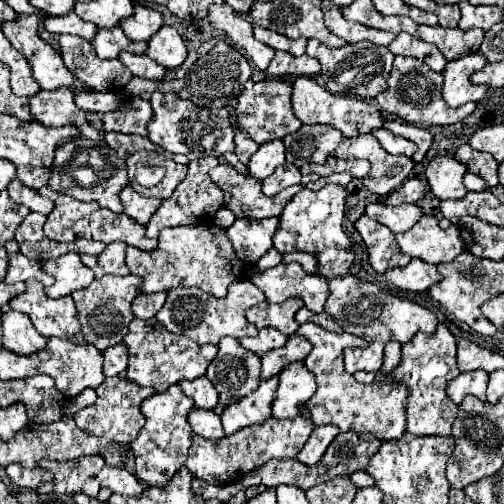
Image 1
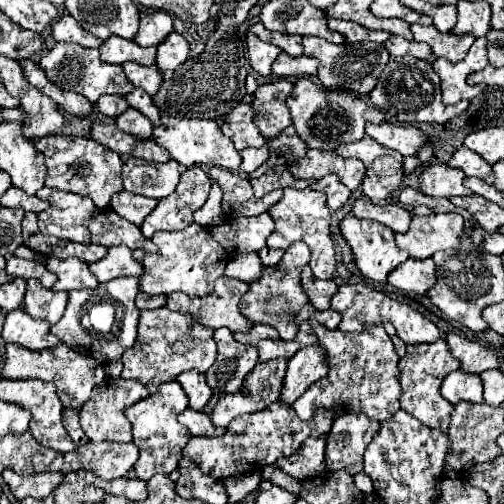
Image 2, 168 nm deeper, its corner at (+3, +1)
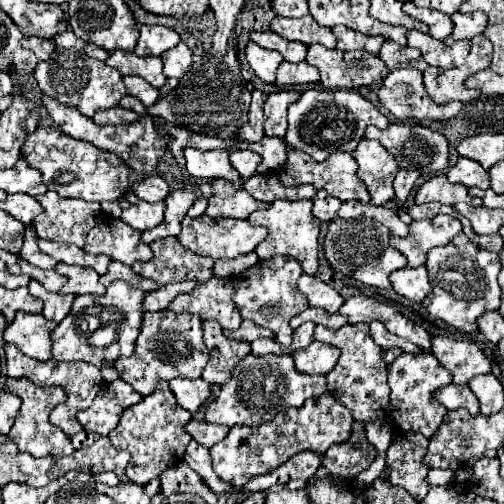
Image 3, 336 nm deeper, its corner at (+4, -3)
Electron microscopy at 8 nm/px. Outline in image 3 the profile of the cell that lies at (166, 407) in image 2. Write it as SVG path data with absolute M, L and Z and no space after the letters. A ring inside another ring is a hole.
M164 380L158 382L158 388L150 396L144 396L142 402L122 412L118 428L110 432L110 442L116 448L124 448L132 454L132 460L126 468L126 476L130 482L144 486L150 480L158 478L166 468L180 464L184 460L186 446L192 440L190 434L184 432L184 426L190 418L192 418L190 412L186 412L184 408L178 408L178 402L174 400L168 388L168 382Z

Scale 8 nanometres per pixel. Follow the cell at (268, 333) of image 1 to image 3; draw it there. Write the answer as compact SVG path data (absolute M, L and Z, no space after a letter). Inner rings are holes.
M244 320L244 322L242 322L242 326L240 326L238 330L234 330L234 332L226 330L224 334L226 334L228 338L242 340L242 342L254 342L254 340L258 340L258 338L274 338L274 334L272 334L270 330L260 328L260 326L258 326L258 324L254 324L252 320Z

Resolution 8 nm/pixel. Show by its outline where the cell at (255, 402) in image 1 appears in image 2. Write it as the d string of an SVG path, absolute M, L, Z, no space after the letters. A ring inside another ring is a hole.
M283 358L259 362L243 380L243 386L235 394L225 394L219 398L211 412L213 426L227 428L227 424L241 416L253 414L269 404L273 404L281 396L283 378L285 378L287 362Z

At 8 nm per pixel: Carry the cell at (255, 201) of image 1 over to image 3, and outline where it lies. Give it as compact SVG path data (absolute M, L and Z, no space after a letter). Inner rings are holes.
M222 178L210 180L210 184L212 184L212 198L206 208L206 216L210 218L248 218L254 210L268 206L254 200L244 188L236 190L230 182Z

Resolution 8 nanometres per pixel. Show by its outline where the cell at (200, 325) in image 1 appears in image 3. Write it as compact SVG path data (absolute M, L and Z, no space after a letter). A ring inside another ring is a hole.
M214 276L206 284L198 284L192 292L178 294L168 310L198 314L202 320L216 320L224 330L238 330L242 318L232 302L232 294L232 278Z

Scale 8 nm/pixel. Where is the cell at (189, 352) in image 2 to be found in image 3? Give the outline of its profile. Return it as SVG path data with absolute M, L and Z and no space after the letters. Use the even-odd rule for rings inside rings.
M170 310L144 312L140 336L136 340L136 350L130 358L120 358L114 368L120 378L128 382L142 396L154 392L158 380L172 378L200 378L208 362L208 350L202 342L202 320L192 314L174 314Z

